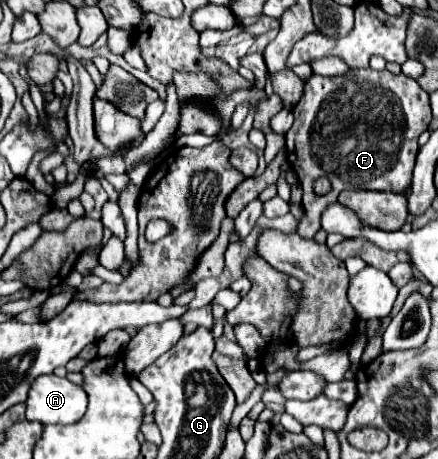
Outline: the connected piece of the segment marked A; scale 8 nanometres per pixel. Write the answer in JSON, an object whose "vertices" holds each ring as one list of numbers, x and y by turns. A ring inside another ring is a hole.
{"vertices":[[54,373,40,375,28,393,28,419,44,425,70,425,76,423,88,409,88,393]]}

